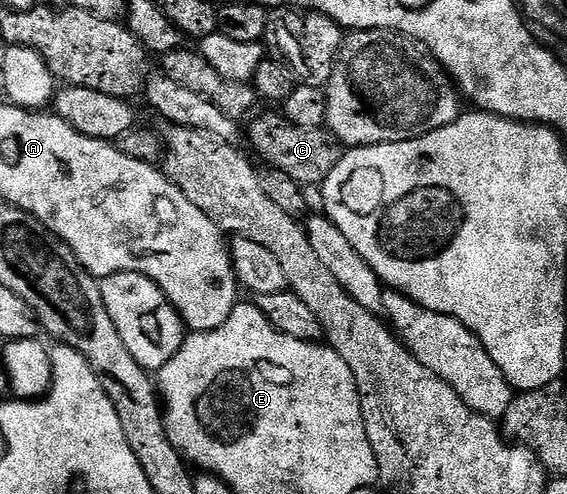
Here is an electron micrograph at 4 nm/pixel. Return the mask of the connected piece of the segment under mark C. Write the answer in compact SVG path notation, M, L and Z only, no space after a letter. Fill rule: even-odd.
M280 112L254 116L247 125L247 137L257 148L266 166L291 175L302 187L320 186L331 175L343 152L341 140L328 127L307 127L291 123Z

